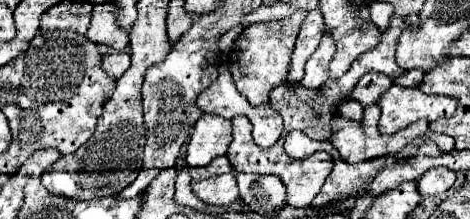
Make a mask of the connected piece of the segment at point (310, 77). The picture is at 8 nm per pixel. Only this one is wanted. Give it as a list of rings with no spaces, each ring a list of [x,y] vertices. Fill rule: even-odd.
[[[327,30],[323,34],[317,50],[311,54],[311,58],[305,64],[305,76],[301,80],[301,84],[305,88],[319,88],[325,84],[325,80],[329,78],[327,70],[329,70],[329,62],[333,58],[333,54],[335,54],[335,42]]]

